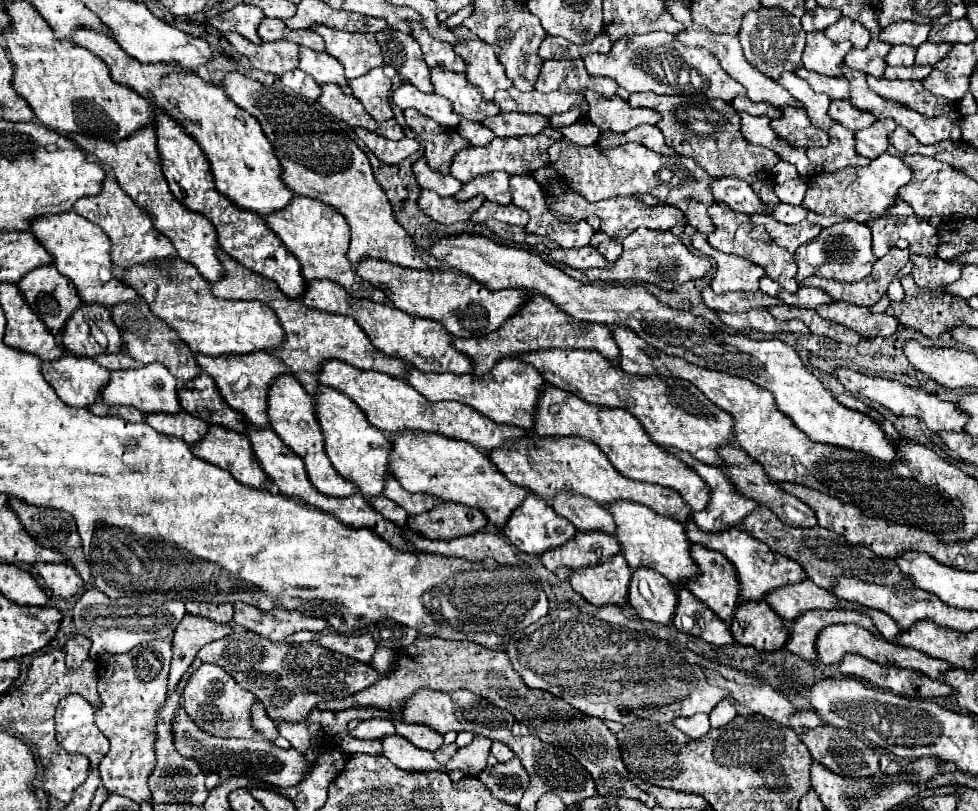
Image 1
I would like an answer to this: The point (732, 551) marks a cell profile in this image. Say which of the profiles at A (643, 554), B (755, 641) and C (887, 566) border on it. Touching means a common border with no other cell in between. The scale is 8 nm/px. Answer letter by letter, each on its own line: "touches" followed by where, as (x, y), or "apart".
A: touches (686, 534)
B: touches (753, 600)
C: touches (781, 554)

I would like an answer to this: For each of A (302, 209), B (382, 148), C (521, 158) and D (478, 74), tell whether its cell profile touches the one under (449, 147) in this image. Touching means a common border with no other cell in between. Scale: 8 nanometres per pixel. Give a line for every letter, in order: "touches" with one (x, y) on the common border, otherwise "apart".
A: apart
B: touches (419, 143)
C: touches (456, 155)
D: apart

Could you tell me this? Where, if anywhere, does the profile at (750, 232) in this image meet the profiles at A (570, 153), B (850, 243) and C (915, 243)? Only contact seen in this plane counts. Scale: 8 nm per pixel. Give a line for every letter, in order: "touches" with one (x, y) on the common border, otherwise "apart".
A: touches (710, 218)
B: touches (797, 269)
C: apart

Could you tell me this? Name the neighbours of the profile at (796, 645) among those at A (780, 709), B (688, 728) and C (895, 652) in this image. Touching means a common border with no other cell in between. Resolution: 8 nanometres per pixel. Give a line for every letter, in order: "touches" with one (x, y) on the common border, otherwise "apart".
A: apart
B: apart
C: touches (843, 623)

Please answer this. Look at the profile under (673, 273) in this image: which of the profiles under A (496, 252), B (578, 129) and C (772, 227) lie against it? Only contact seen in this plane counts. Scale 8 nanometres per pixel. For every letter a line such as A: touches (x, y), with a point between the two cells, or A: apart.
A: touches (617, 283)
B: apart
C: apart

